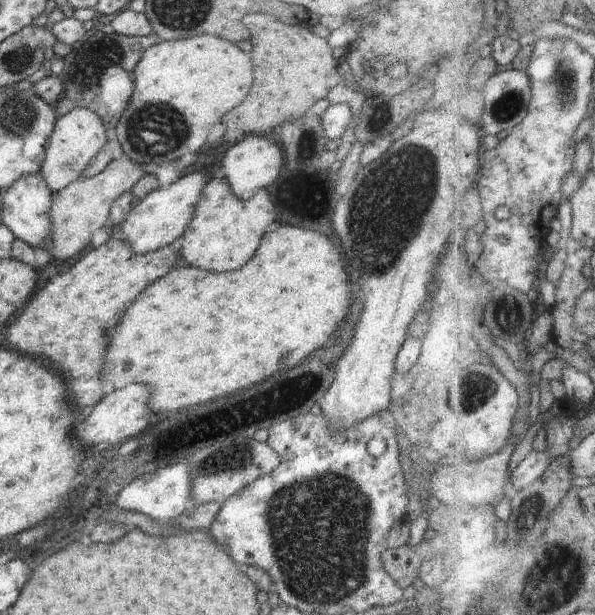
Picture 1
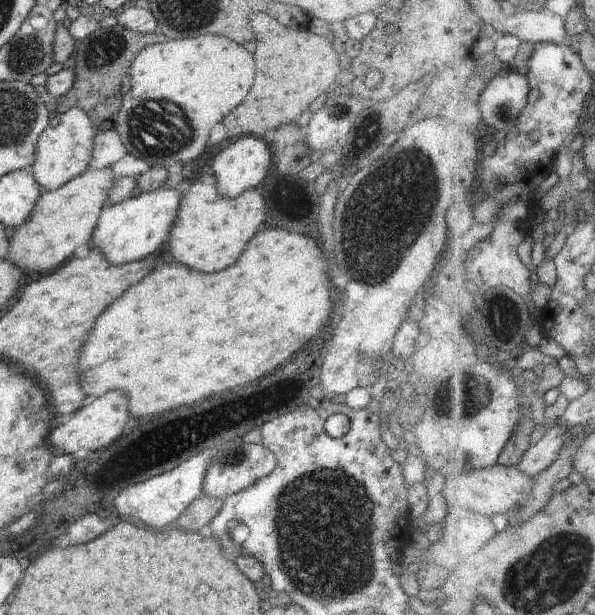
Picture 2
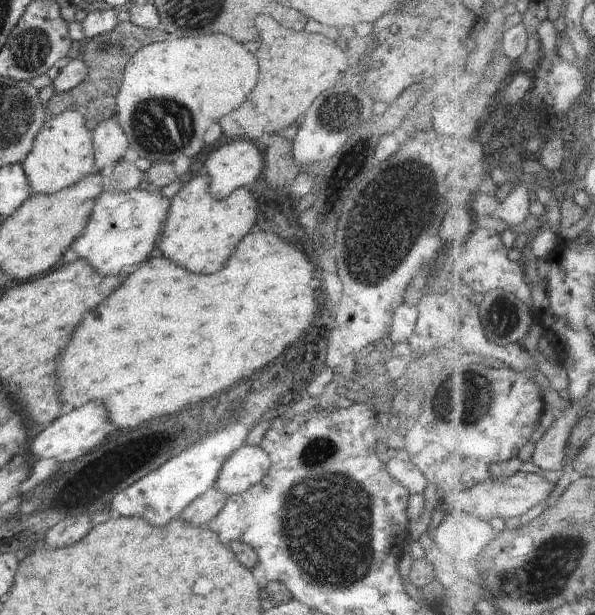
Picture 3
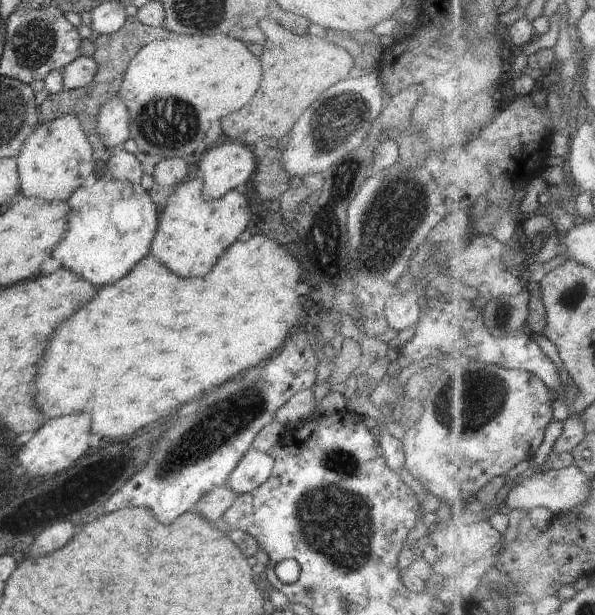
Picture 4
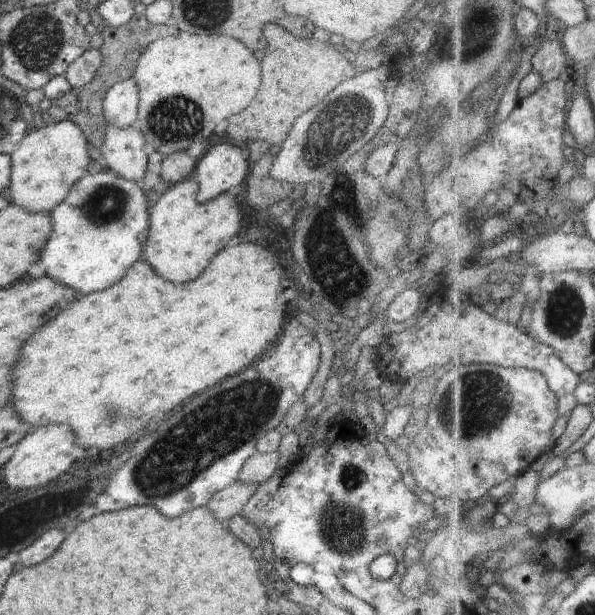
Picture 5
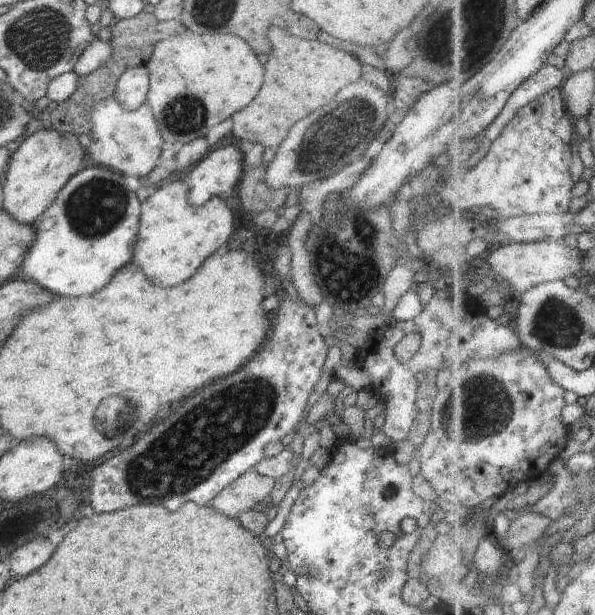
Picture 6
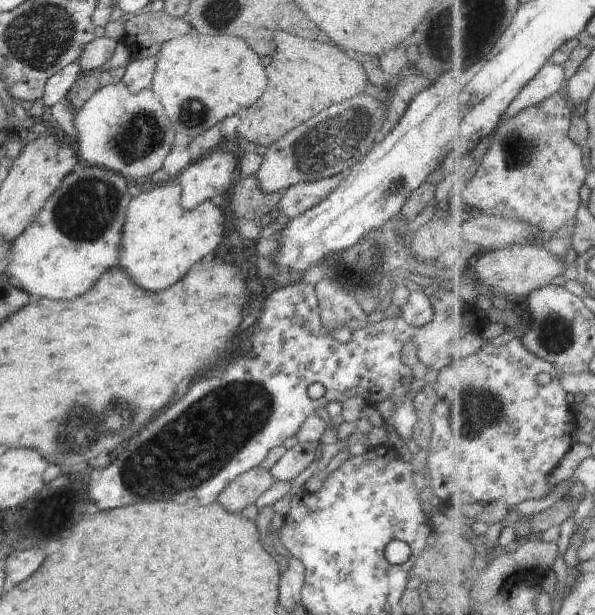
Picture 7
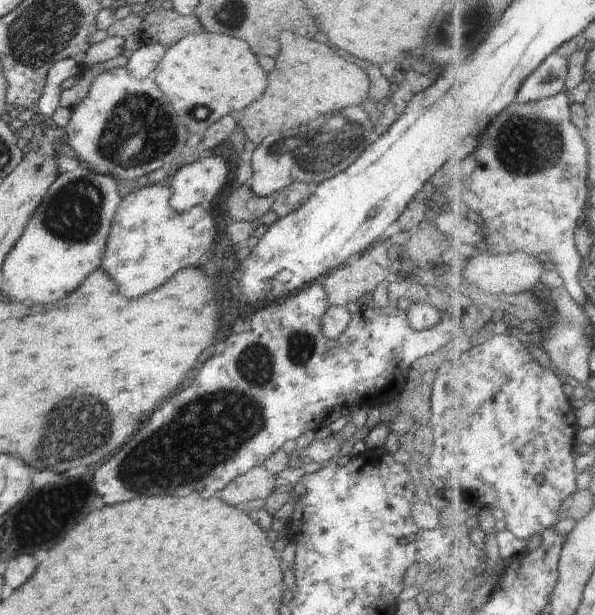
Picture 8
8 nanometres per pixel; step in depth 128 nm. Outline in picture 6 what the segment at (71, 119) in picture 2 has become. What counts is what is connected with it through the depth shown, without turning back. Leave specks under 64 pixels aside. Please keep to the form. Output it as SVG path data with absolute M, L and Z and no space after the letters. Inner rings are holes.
M44 129L26 137L11 155L3 188L3 209L17 222L33 222L54 204L58 193L88 163L77 134Z

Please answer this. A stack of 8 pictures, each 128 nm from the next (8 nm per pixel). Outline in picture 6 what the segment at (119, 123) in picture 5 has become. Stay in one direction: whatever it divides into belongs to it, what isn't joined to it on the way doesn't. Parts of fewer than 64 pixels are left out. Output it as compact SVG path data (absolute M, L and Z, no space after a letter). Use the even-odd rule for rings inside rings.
M146 64L135 66L123 71L116 82L112 98L125 106L126 110L138 110L146 101L149 91L148 69Z

